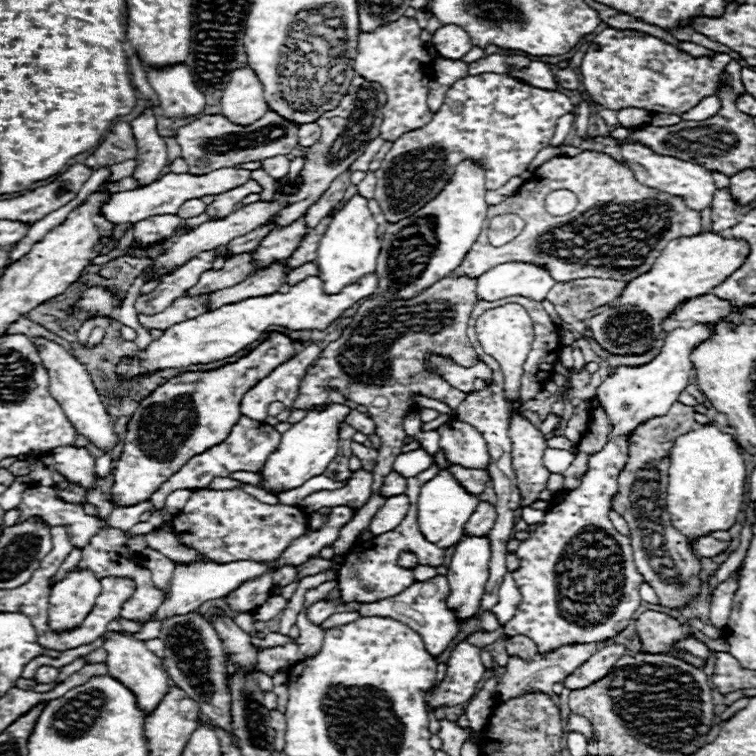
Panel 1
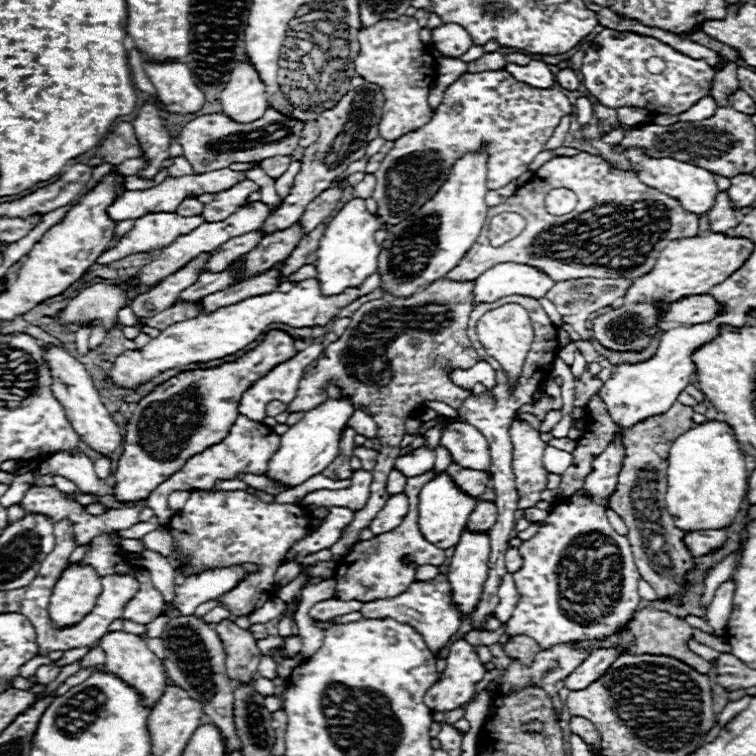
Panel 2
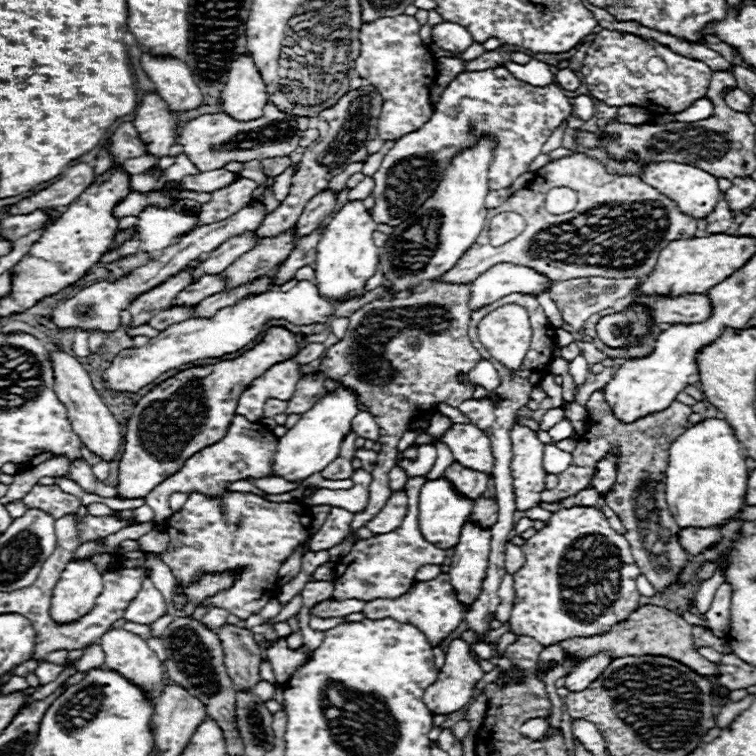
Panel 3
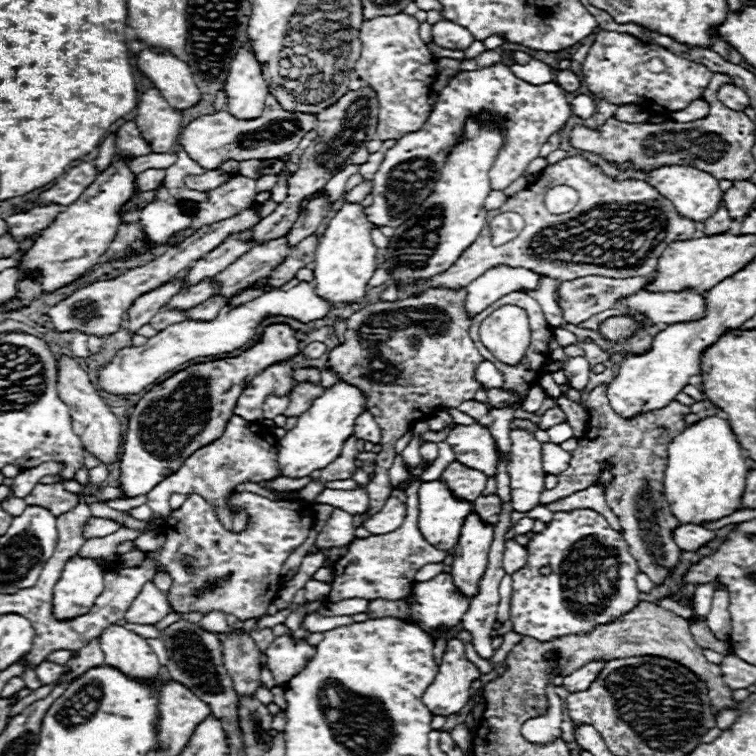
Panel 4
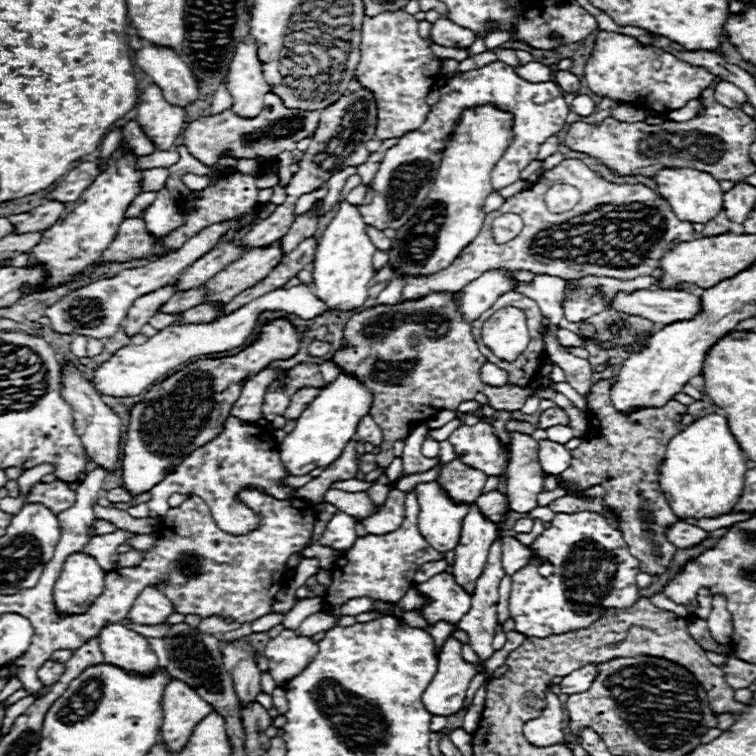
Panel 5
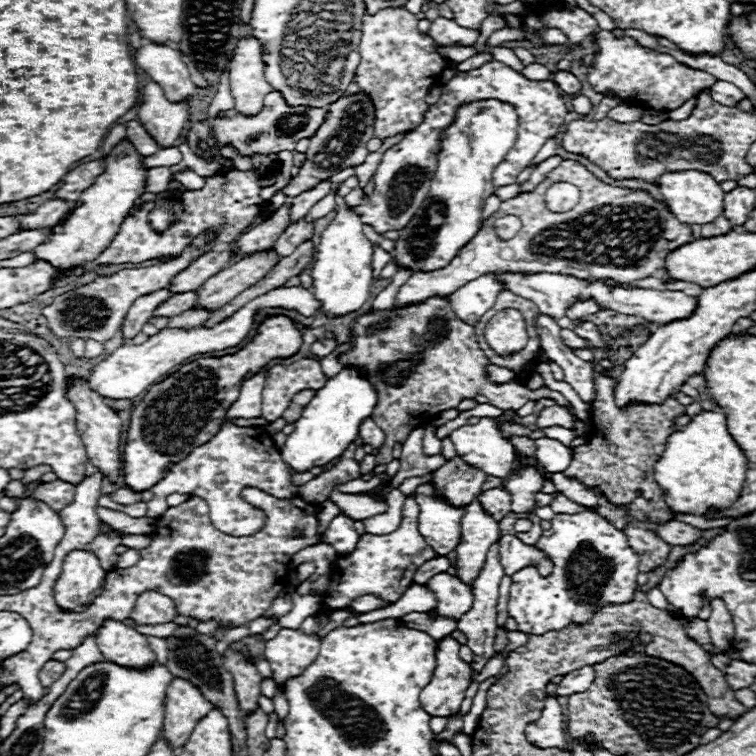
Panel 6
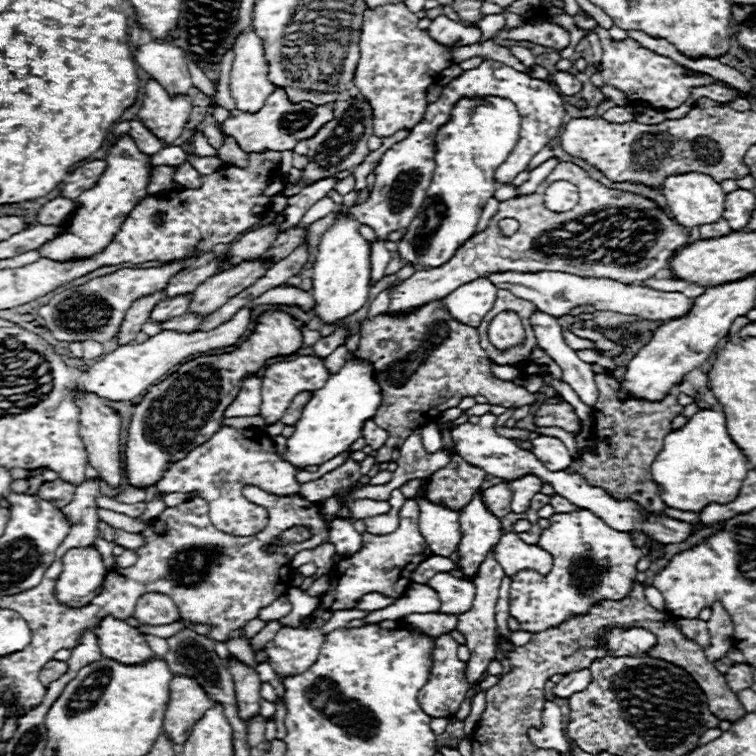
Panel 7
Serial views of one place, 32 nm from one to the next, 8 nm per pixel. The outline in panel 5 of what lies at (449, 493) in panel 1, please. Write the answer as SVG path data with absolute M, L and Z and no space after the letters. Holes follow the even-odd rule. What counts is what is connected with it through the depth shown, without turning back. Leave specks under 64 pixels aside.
M426 482L416 488L420 516L420 534L438 552L450 552L460 540L462 518L470 510L470 504L458 504L448 498L448 492L438 482Z

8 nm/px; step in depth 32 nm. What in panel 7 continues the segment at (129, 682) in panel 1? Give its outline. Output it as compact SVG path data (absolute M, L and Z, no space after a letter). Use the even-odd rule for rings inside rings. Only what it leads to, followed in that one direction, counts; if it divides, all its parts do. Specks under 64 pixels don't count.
M108 616L98 624L94 634L98 638L98 646L104 658L114 658L116 662L128 666L154 658L154 652L148 648L144 634L140 634L136 628L128 626L122 620Z

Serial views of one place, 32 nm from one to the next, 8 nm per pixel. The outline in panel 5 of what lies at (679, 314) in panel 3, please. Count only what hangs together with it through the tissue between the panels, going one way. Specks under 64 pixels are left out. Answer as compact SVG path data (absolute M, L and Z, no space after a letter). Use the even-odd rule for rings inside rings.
M636 290L632 294L618 294L612 308L634 316L644 316L650 322L670 324L698 316L702 310L702 300L700 296L682 290Z

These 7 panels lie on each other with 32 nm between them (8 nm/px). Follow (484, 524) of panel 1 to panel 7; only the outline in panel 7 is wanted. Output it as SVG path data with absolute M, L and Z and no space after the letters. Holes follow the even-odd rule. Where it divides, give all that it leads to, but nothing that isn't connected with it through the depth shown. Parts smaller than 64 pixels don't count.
M502 482L498 486L492 486L492 488L482 492L482 500L484 500L486 508L490 512L494 512L496 518L502 518L510 512L510 498L512 498L512 492L508 490L506 482Z

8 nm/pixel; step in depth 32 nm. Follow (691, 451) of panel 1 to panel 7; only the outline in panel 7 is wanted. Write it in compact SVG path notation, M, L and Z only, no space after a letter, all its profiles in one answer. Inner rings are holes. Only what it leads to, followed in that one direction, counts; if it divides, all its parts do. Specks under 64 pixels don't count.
M700 410L686 426L666 436L664 448L652 464L652 480L658 484L662 500L676 510L696 512L710 502L730 504L738 498L750 464L726 430L724 412Z

